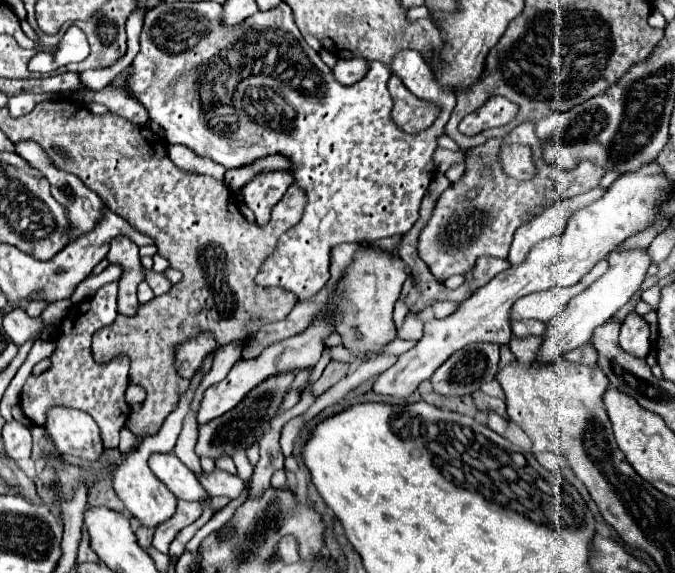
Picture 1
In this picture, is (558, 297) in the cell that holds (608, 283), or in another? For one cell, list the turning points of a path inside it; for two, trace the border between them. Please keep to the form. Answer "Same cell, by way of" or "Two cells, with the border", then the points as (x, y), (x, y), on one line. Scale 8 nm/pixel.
Two cells, with the border (547, 322), (563, 313), (564, 309), (567, 309), (568, 303), (576, 295), (582, 293), (584, 289), (587, 289), (608, 270), (609, 263), (607, 258)

